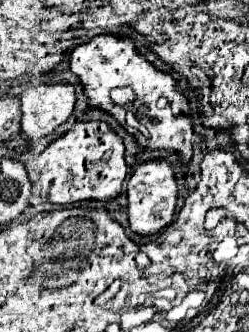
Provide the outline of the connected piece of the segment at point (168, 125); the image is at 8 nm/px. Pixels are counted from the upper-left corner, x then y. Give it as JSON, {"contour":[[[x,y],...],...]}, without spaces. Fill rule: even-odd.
{"contour":[[[95,35],[91,41],[81,43],[79,47],[75,47],[71,51],[69,67],[83,83],[85,95],[89,97],[89,105],[109,111],[121,125],[125,125],[127,111],[125,111],[125,107],[117,105],[109,97],[109,89],[131,87],[137,95],[137,99],[133,103],[133,115],[139,121],[139,129],[129,127],[127,131],[139,139],[141,147],[179,151],[183,163],[187,163],[191,159],[191,155],[193,155],[193,151],[191,151],[193,123],[191,123],[189,101],[179,91],[179,83],[171,77],[171,73],[159,71],[153,63],[149,63],[137,51],[137,41],[133,37]]]}

